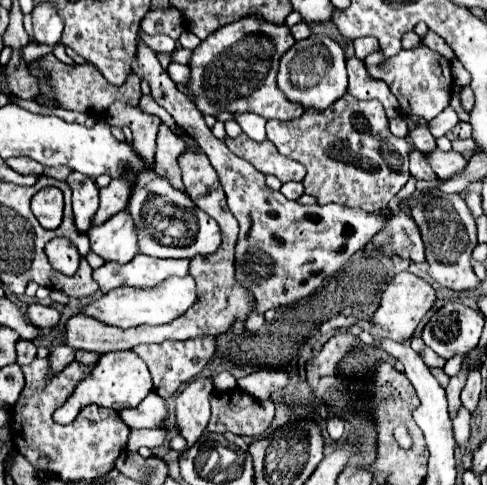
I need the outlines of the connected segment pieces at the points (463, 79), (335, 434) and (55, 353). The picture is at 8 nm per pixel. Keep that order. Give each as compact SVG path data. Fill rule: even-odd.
M452 60L452 74L454 74L454 82L458 86L466 86L470 82L470 74L466 72L466 68L460 64L460 60Z
M332 416L326 420L326 430L328 430L328 436L332 440L340 440L344 436L344 418L342 416Z
M56 346L50 352L50 376L62 372L66 368L66 364L70 364L74 360L74 350L68 346Z

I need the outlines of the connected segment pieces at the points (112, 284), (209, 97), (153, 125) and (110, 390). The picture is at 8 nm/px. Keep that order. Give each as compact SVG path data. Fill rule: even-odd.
M138 254L128 264L106 262L94 270L94 280L98 282L100 292L110 292L120 286L156 286L170 276L186 276L188 264L188 260L160 260Z
M244 16L244 20L236 20L214 34L210 34L196 50L190 62L190 84L188 88L194 92L194 104L202 114L218 116L220 112L254 112L264 116L266 120L294 120L298 118L304 108L300 104L292 104L284 92L280 92L276 84L276 72L280 64L280 56L294 44L294 36L286 24L268 24L268 20L260 20L260 16Z
M112 104L106 112L110 126L128 126L132 130L132 150L148 164L152 166L154 150L156 150L156 132L162 124L158 116L146 114L140 110L140 106L130 104Z
M132 350L108 352L108 354L102 354L96 360L96 364L92 366L90 374L84 380L80 380L80 384L76 384L76 390L66 400L66 404L54 412L54 420L60 424L68 424L88 404L98 404L98 406L112 408L112 410L134 408L148 396L148 392L152 392L152 378L150 378L150 372L148 372L148 366L144 364L144 360Z

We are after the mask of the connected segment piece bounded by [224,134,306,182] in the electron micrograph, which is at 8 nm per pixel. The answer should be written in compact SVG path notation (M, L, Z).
M240 134L238 138L224 138L226 146L240 158L248 160L252 166L256 166L262 174L272 174L276 176L280 182L290 182L290 180L304 180L306 172L304 166L300 162L294 162L290 158L284 158L276 146L268 140L264 142L256 142L252 138L248 138L246 134Z

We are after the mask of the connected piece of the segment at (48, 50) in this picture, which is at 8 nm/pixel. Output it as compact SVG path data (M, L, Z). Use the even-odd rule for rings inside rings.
M28 44L26 48L24 48L24 58L26 60L38 60L38 58L42 58L42 56L46 56L46 54L52 54L52 50L54 50L54 46L36 46L36 44Z

